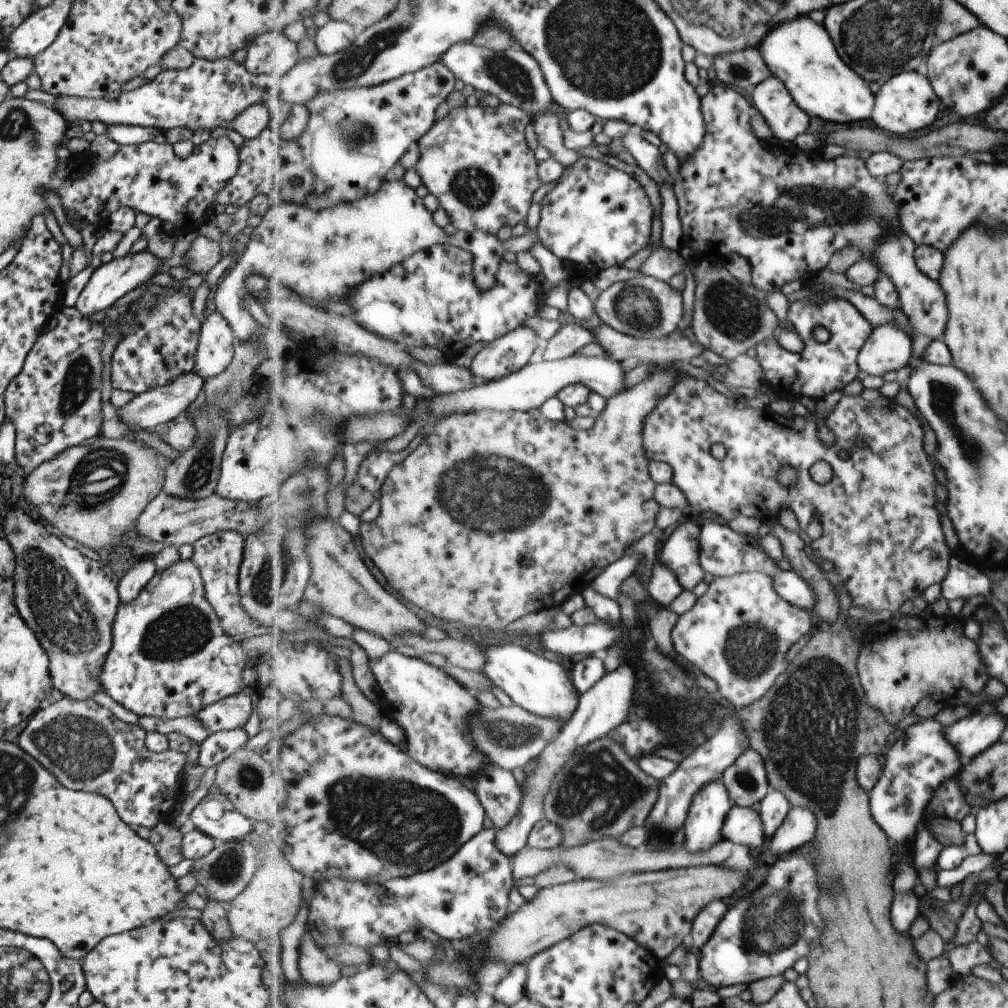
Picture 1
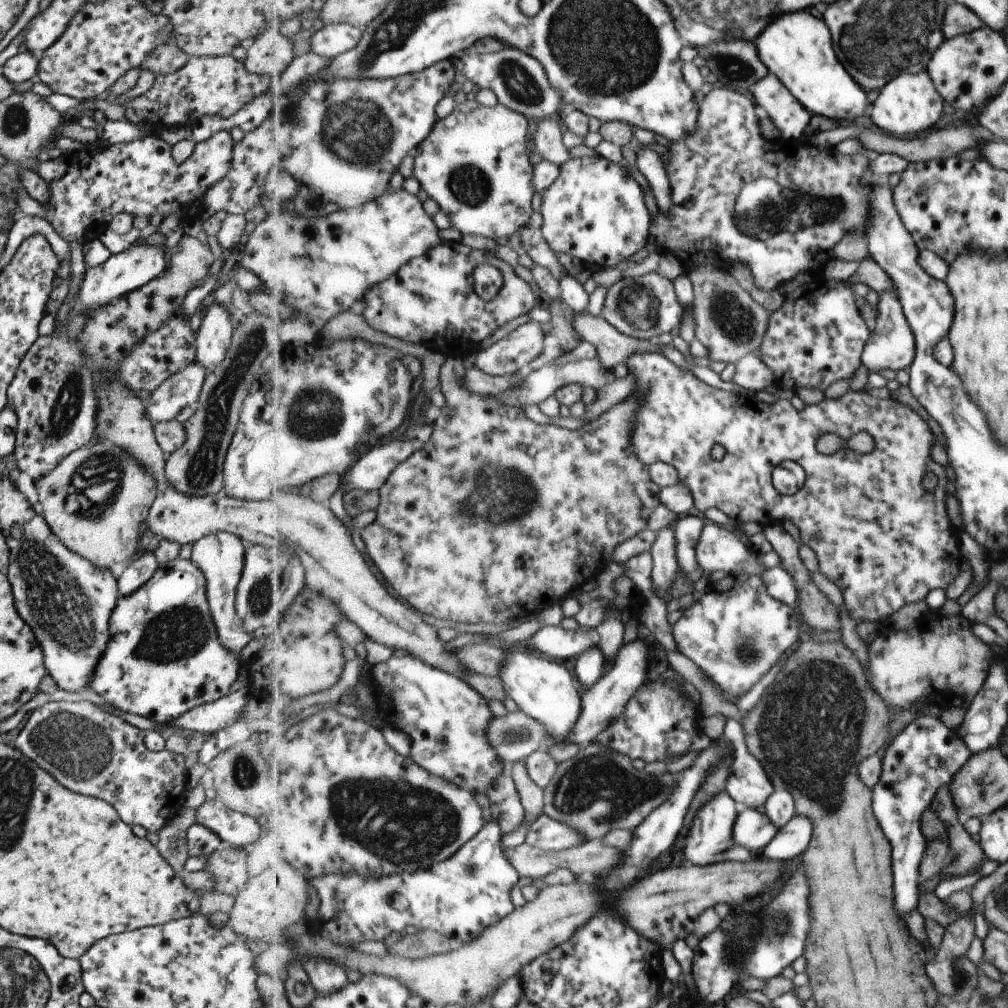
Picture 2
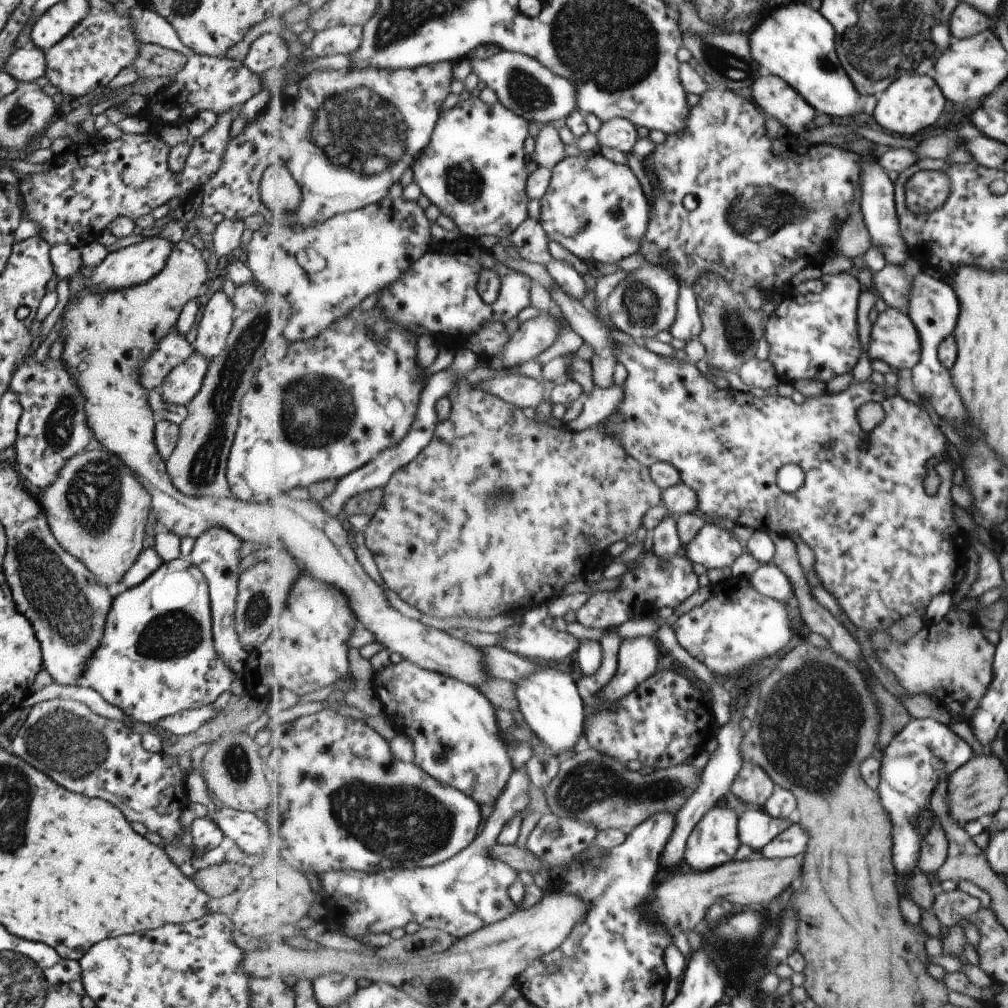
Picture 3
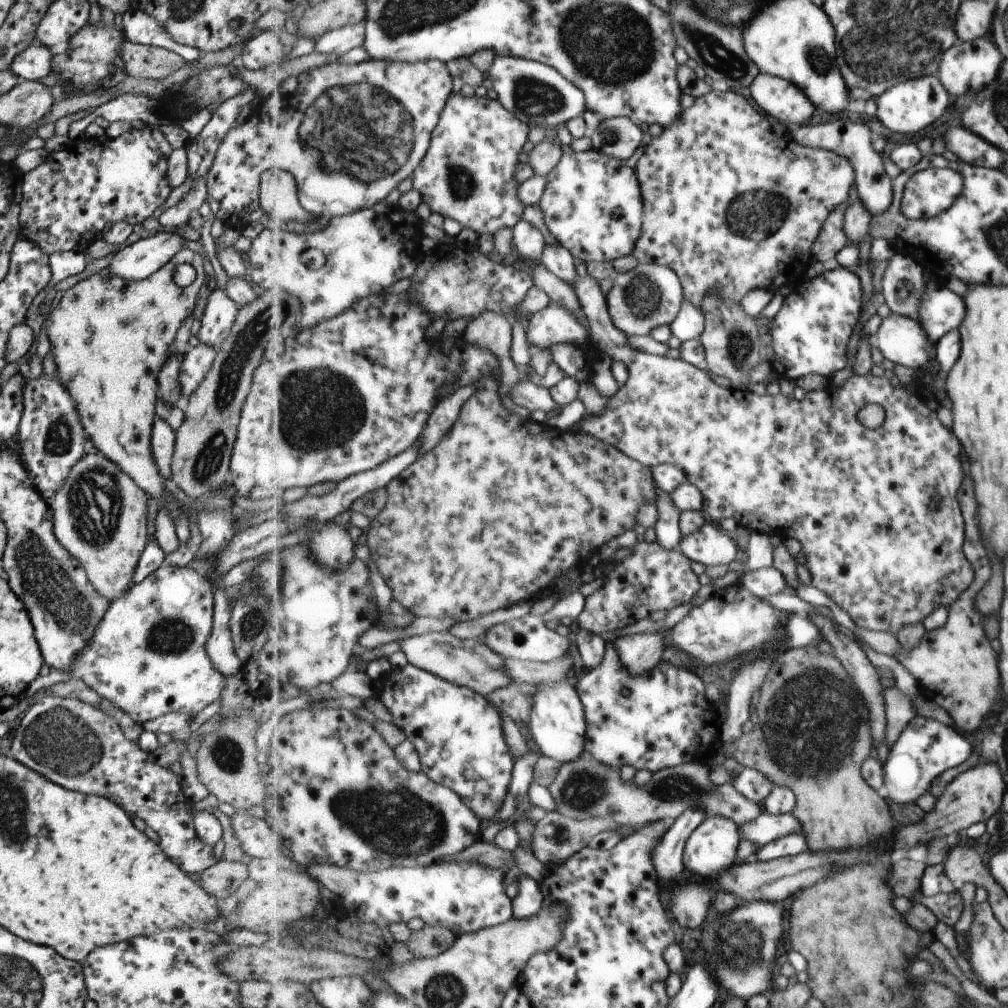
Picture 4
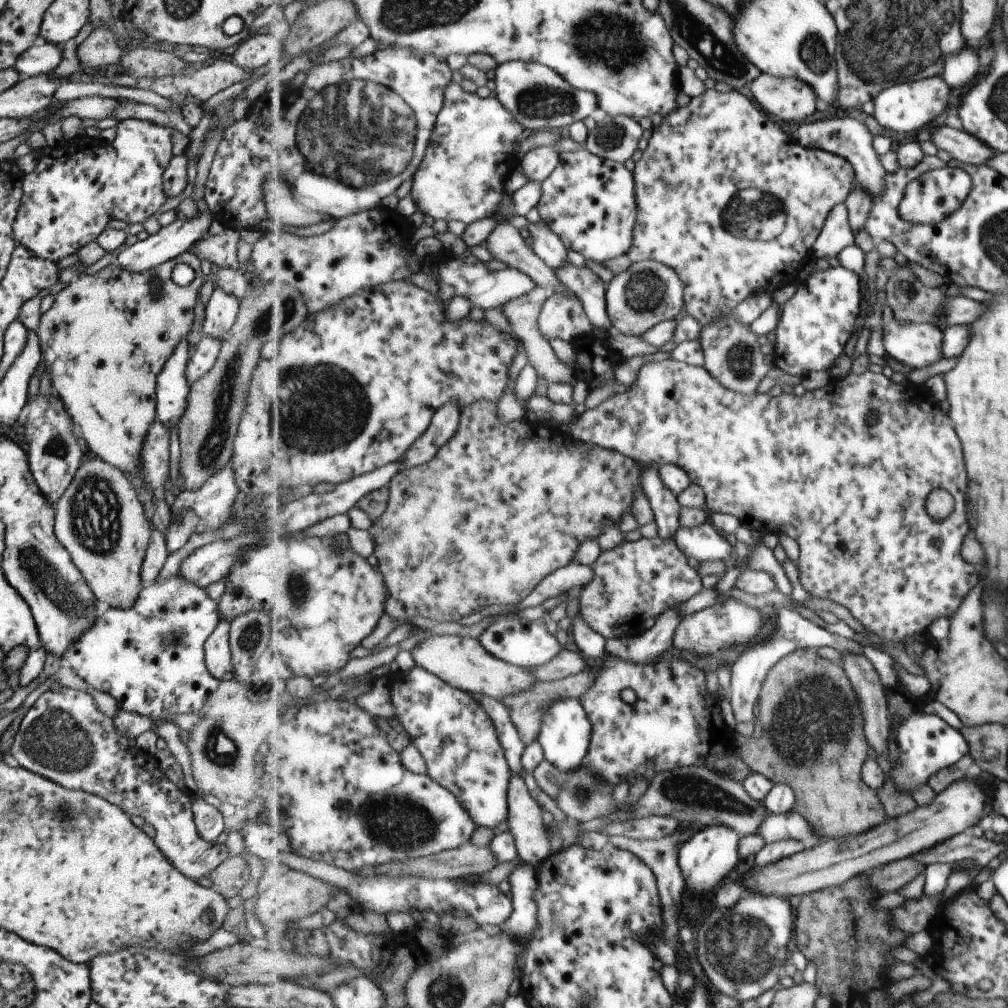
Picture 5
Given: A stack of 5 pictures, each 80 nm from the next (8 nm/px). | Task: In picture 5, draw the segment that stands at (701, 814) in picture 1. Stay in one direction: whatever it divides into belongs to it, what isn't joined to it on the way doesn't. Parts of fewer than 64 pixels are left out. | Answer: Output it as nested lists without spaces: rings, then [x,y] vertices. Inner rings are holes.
[[[713,825],[699,830],[681,845],[678,852],[679,866],[683,871],[687,888],[695,892],[693,898],[706,900],[707,894],[712,894],[713,890],[735,870],[735,866],[743,860],[738,851],[741,840],[742,836],[735,829]]]

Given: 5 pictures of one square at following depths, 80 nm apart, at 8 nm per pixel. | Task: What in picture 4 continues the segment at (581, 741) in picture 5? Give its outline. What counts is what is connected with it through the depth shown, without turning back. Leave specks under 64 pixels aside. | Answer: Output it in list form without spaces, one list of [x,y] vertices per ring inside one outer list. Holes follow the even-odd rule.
[[[567,678],[554,683],[541,683],[539,686],[540,690],[534,696],[532,723],[530,726],[532,738],[536,740],[536,747],[541,750],[541,754],[557,759],[562,766],[577,761],[586,751],[586,732],[588,729],[586,709],[578,690]]]

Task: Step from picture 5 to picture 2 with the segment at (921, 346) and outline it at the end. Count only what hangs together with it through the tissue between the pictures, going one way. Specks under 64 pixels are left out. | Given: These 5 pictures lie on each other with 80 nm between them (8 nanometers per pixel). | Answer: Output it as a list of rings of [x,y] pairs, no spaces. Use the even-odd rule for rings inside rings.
[[[896,290],[881,292],[878,298],[878,308],[882,317],[878,320],[878,324],[865,346],[862,364],[869,368],[869,372],[875,373],[883,369],[892,369],[896,372],[903,368],[910,369],[915,360],[917,348],[913,330],[905,317],[898,292]]]

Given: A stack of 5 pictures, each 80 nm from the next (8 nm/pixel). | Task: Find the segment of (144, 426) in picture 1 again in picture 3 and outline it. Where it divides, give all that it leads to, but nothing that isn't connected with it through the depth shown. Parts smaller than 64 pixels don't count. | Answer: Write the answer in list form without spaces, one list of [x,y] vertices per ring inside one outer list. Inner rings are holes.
[[[195,351],[191,352],[187,360],[175,366],[158,386],[162,402],[183,406],[189,404],[189,400],[199,391],[209,364],[210,360],[201,358],[201,354]]]

